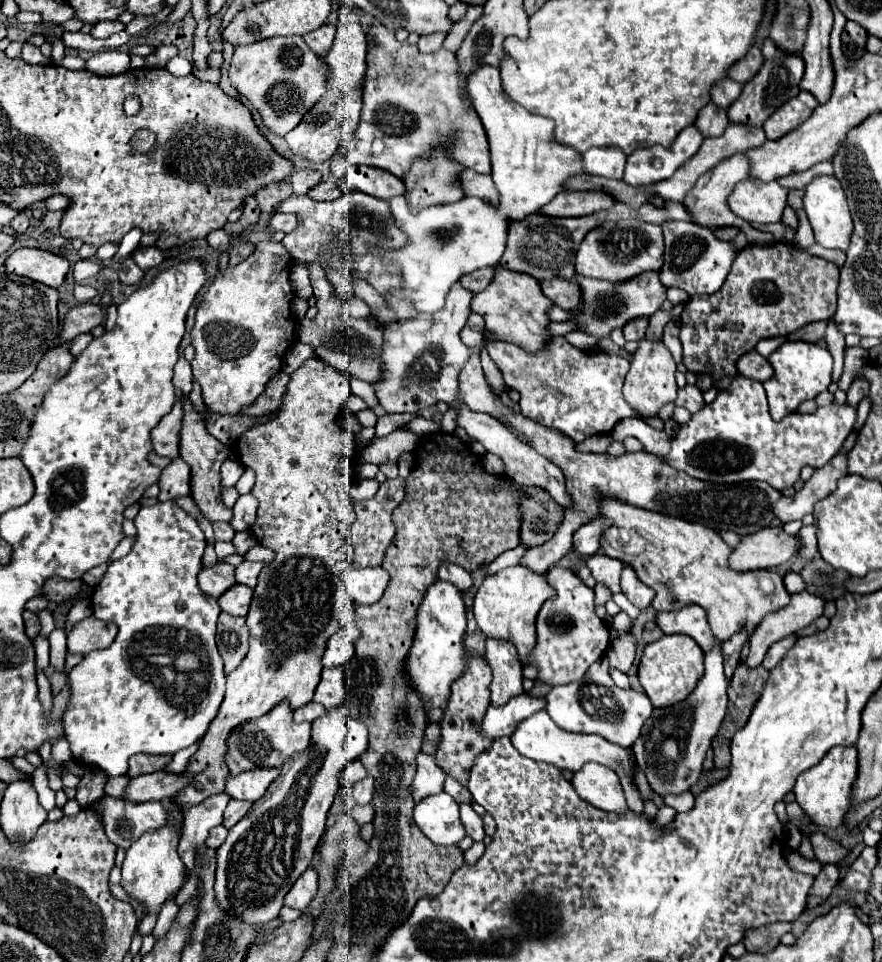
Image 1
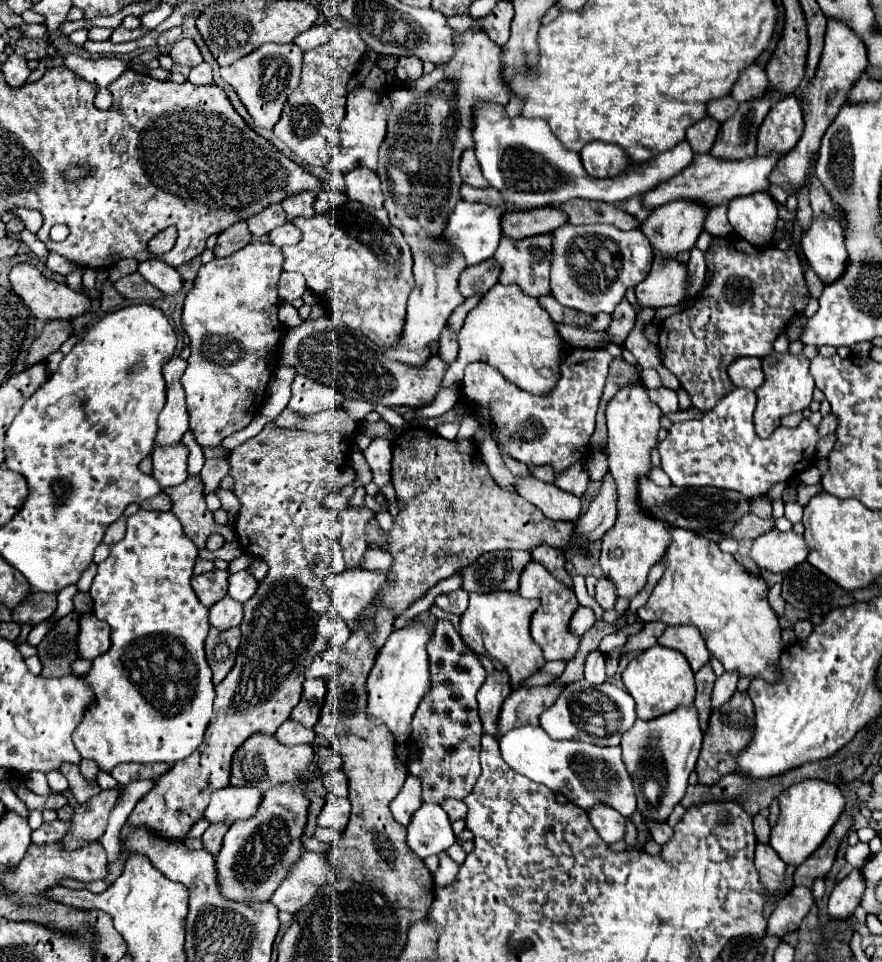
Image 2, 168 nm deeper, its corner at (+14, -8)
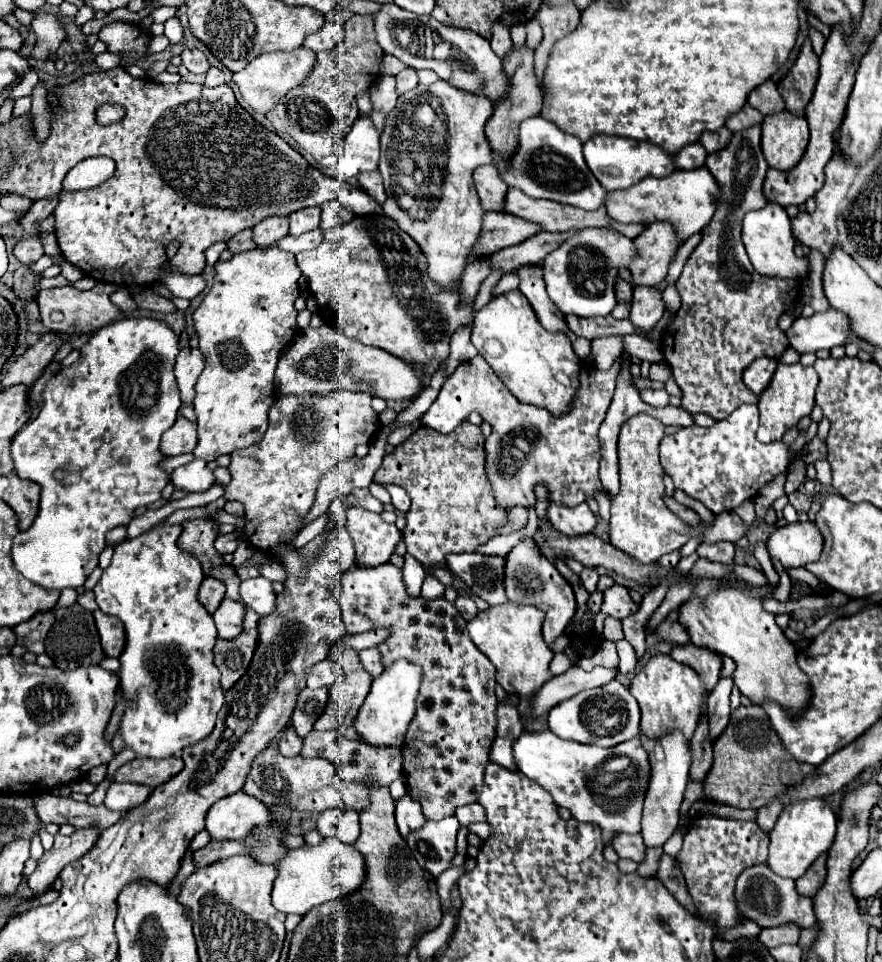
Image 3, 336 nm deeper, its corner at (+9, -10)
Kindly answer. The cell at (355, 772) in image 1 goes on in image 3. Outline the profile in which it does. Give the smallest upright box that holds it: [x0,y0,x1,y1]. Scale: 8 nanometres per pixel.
[335,780,371,812]

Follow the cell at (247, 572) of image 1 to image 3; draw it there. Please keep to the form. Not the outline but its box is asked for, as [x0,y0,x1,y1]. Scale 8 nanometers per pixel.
[241,576,277,616]

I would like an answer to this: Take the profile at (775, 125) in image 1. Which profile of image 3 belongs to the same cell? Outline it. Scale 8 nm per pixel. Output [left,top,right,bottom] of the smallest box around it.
[761,112,809,170]

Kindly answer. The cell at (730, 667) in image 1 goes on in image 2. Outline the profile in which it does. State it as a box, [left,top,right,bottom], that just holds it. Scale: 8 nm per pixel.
[694,664,716,730]

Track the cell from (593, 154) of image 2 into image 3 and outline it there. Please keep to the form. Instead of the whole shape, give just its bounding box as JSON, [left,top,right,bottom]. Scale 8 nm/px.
[583,136,675,192]

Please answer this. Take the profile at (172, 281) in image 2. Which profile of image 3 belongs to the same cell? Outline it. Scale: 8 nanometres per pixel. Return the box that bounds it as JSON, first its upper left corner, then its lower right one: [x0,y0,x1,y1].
[161,272,205,298]

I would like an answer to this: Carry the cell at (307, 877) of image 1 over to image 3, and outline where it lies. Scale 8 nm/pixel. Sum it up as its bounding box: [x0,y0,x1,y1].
[273,838,365,916]

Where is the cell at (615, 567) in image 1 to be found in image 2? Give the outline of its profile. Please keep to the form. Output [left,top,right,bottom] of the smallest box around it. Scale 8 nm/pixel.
[596,578,618,610]

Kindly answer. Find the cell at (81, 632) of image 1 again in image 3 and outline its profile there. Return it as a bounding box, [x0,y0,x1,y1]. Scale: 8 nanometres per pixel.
[93,610,125,658]

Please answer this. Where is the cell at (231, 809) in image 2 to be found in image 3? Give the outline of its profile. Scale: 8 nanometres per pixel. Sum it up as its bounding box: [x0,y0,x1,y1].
[207,792,271,840]

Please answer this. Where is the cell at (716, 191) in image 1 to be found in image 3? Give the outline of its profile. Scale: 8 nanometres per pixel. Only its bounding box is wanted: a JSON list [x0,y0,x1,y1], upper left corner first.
[629,222,677,286]

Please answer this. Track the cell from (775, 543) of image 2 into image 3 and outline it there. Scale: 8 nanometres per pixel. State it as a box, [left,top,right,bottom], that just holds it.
[767,522,823,568]

